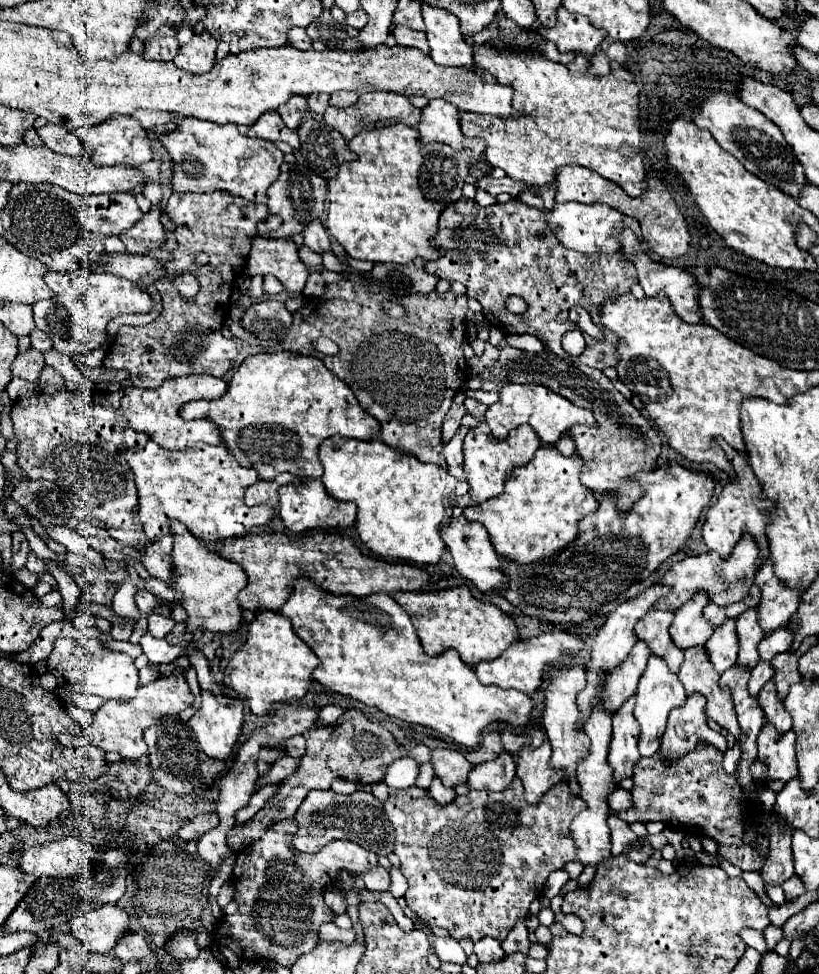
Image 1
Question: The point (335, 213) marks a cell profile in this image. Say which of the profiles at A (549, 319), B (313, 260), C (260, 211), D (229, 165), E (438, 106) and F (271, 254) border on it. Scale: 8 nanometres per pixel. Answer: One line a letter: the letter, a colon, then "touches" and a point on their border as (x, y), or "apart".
A: touches (441, 211)
B: apart
C: apart
D: apart
E: touches (448, 144)
F: apart

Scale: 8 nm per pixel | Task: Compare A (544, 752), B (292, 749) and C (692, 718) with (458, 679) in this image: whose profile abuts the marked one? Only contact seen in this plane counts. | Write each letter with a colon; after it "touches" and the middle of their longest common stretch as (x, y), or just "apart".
A: apart
B: apart
C: apart

